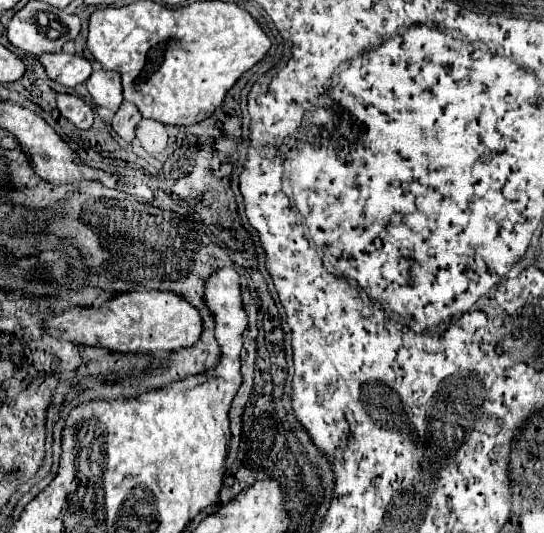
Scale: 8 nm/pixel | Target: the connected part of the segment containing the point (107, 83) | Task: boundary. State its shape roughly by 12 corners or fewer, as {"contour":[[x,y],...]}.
{"contour":[[95,71],[85,81],[93,103],[117,111],[121,75]]}

